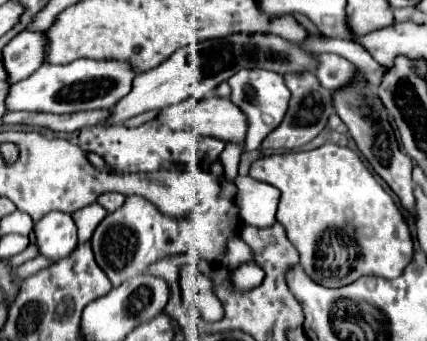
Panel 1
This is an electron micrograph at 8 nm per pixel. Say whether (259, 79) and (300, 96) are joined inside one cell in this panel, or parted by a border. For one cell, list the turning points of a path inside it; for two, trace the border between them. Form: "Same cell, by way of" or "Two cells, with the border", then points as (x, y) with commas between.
Two cells, with the border (260, 149), (263, 139), (273, 129), (276, 129), (276, 126), (280, 125), (288, 109), (291, 92), (287, 89), (282, 74)

